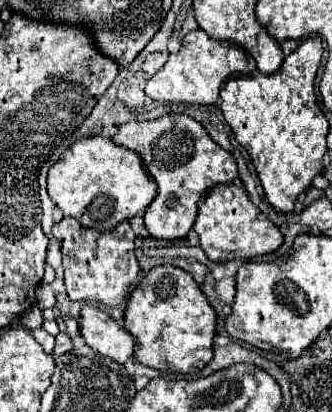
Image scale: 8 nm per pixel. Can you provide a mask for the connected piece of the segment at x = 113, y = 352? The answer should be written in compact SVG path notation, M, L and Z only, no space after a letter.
M84 305L78 319L80 335L86 343L104 357L116 363L126 363L134 355L132 335L120 327L108 313L94 305Z

